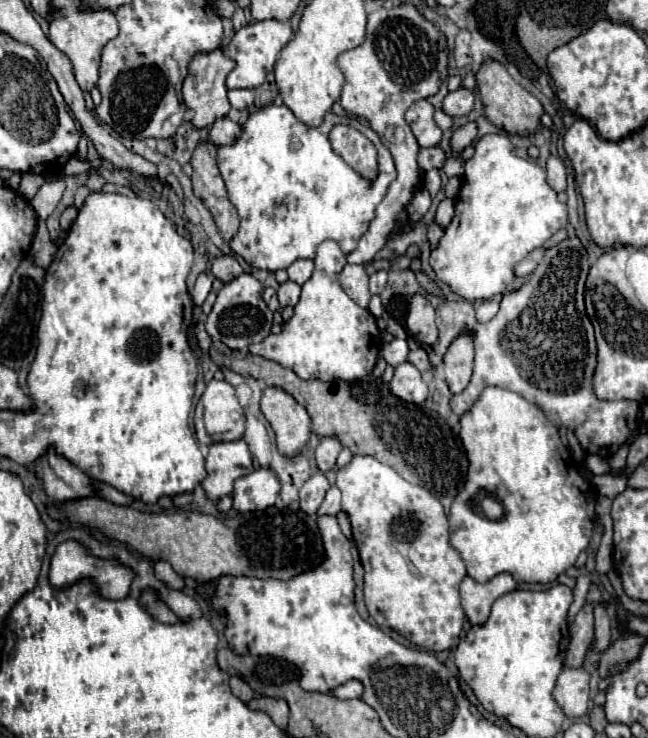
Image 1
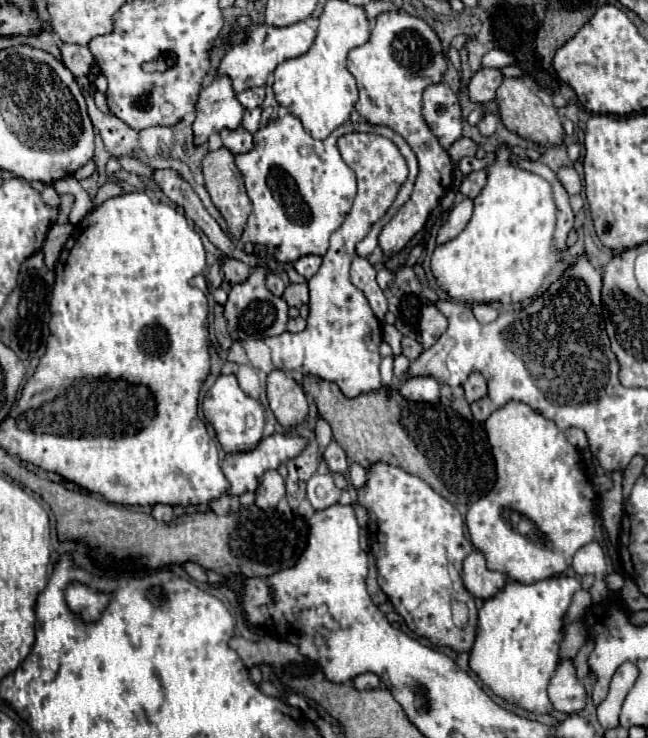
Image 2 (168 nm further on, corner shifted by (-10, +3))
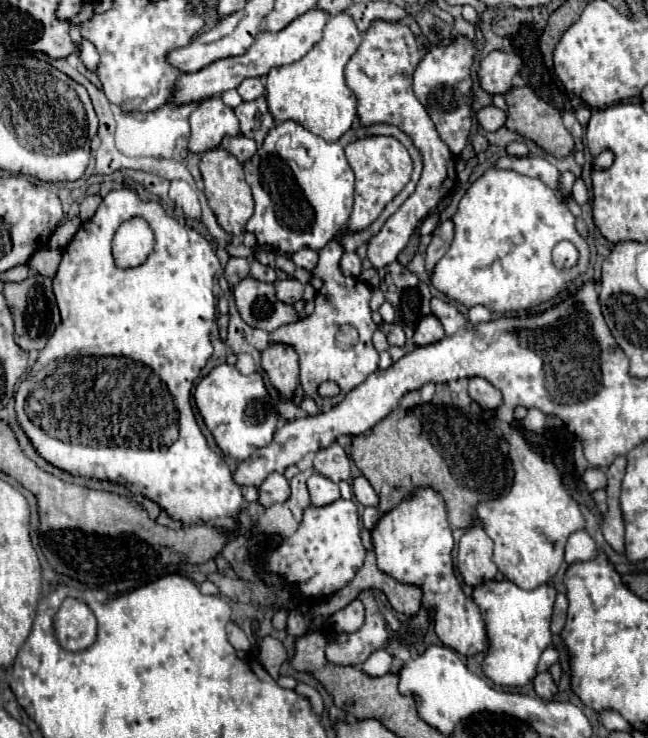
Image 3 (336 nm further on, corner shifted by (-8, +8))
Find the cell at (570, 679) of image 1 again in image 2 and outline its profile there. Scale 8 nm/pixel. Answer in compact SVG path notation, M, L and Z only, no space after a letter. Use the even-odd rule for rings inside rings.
M565 660L557 666L553 678L549 680L547 694L553 708L559 712L575 714L583 710L587 694L583 684L575 678L575 666L571 660Z

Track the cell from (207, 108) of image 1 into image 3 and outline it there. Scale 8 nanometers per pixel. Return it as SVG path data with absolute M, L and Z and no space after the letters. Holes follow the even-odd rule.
M219 95L203 99L197 109L189 115L189 121L189 151L193 153L217 149L225 135L239 133L239 121L235 117L235 111L227 107Z

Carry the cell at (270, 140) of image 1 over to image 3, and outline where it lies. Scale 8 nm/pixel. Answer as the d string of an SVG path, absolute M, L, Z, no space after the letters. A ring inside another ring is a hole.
M283 121L283 123L275 125L267 133L261 149L257 149L257 153L249 161L243 163L247 183L249 183L249 187L253 191L253 199L255 199L255 213L247 221L245 229L257 237L259 245L269 245L273 249L281 249L287 255L293 255L295 251L299 251L303 247L309 247L313 251L323 249L339 233L339 229L347 223L351 207L353 207L353 171L345 159L343 149L347 143L361 139L361 137L369 137L369 135L391 135L395 139L401 139L401 143L407 147L407 151L413 159L413 173L411 173L411 179L405 185L405 189L399 193L399 197L395 197L385 207L385 213L381 213L381 217L373 225L369 225L361 233L353 233L343 239L343 245L347 251L355 251L359 245L367 243L383 227L383 223L401 207L401 203L415 191L415 185L417 185L421 169L423 169L421 155L415 149L415 145L411 143L411 139L399 127L393 127L393 125L369 125L369 127L361 125L357 129L351 127L335 143L329 143L329 141L309 133L295 121ZM281 137L289 137L291 139L289 147L295 151L303 149L313 163L309 167L299 167L295 159L285 159L277 151Z

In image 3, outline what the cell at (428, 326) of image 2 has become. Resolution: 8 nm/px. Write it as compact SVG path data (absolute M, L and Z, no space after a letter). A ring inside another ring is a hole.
M425 315L415 329L413 341L415 341L415 345L429 345L429 343L435 343L435 341L443 339L443 335L445 333L443 333L443 327L441 327L439 319L435 315Z

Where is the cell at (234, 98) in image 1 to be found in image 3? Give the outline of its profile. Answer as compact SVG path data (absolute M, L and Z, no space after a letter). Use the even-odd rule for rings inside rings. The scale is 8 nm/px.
M245 79L245 81L237 87L237 91L239 91L239 95L241 95L243 101L255 101L257 97L263 95L265 87L261 85L259 79Z

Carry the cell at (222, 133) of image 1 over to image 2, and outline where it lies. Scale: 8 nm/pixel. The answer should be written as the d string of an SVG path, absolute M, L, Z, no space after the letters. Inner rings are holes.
M245 128L223 130L221 140L223 140L223 146L231 150L231 154L245 154L253 148L253 136Z

